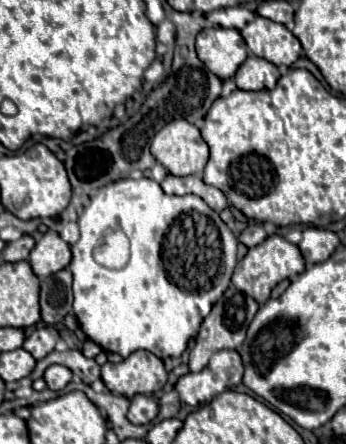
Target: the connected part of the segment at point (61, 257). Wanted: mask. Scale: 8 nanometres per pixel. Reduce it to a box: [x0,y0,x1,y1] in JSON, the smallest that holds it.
[28,231,72,279]

